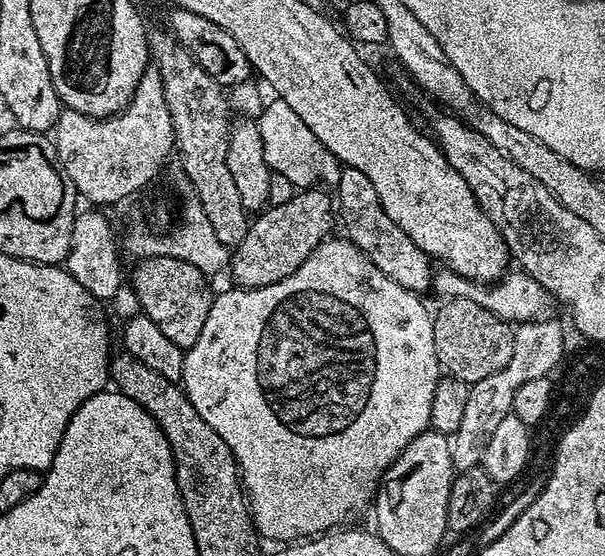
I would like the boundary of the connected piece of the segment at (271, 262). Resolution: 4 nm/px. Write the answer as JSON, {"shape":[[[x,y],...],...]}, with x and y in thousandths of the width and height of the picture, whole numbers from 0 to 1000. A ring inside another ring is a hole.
{"shape":[[[532,336],[501,338],[488,345],[476,365],[446,369],[438,379],[428,381],[407,406],[403,430],[390,442],[385,442],[383,460],[379,469],[377,486],[385,498],[385,511],[397,520],[428,520],[443,516],[450,509],[463,509],[476,502],[522,451],[529,435],[547,424],[545,410],[555,405],[555,383],[549,374],[549,354]]]}

